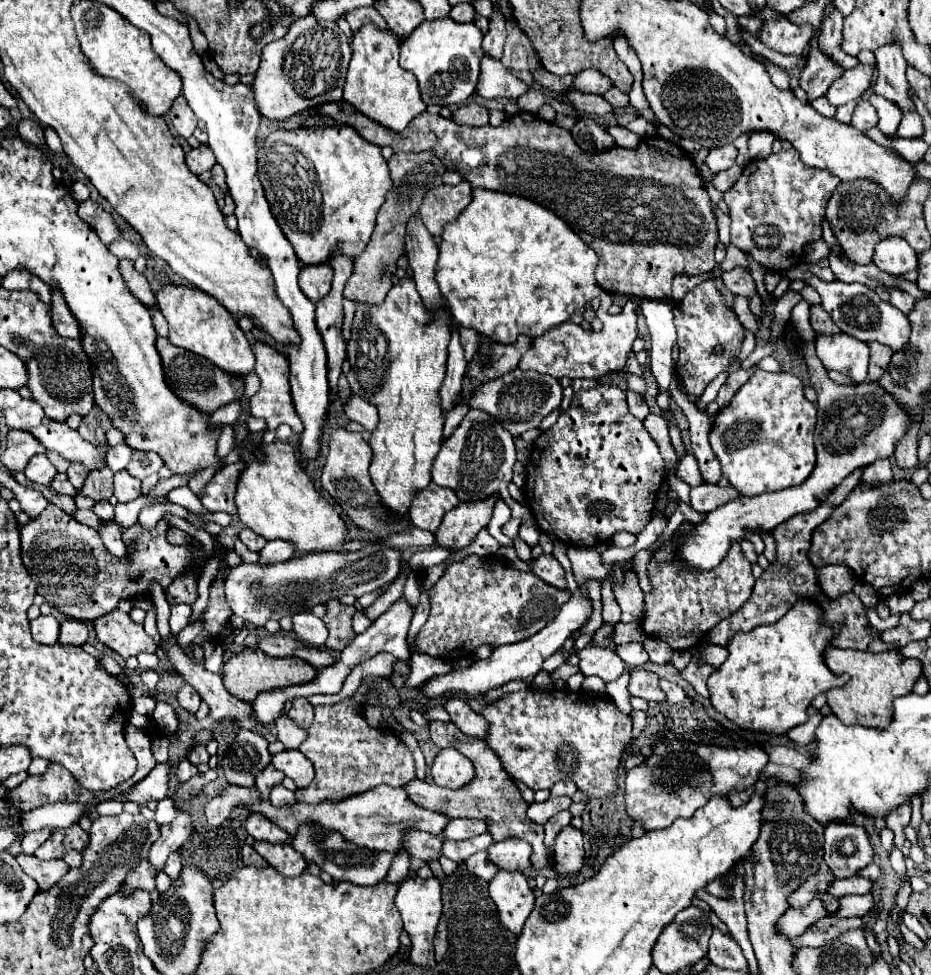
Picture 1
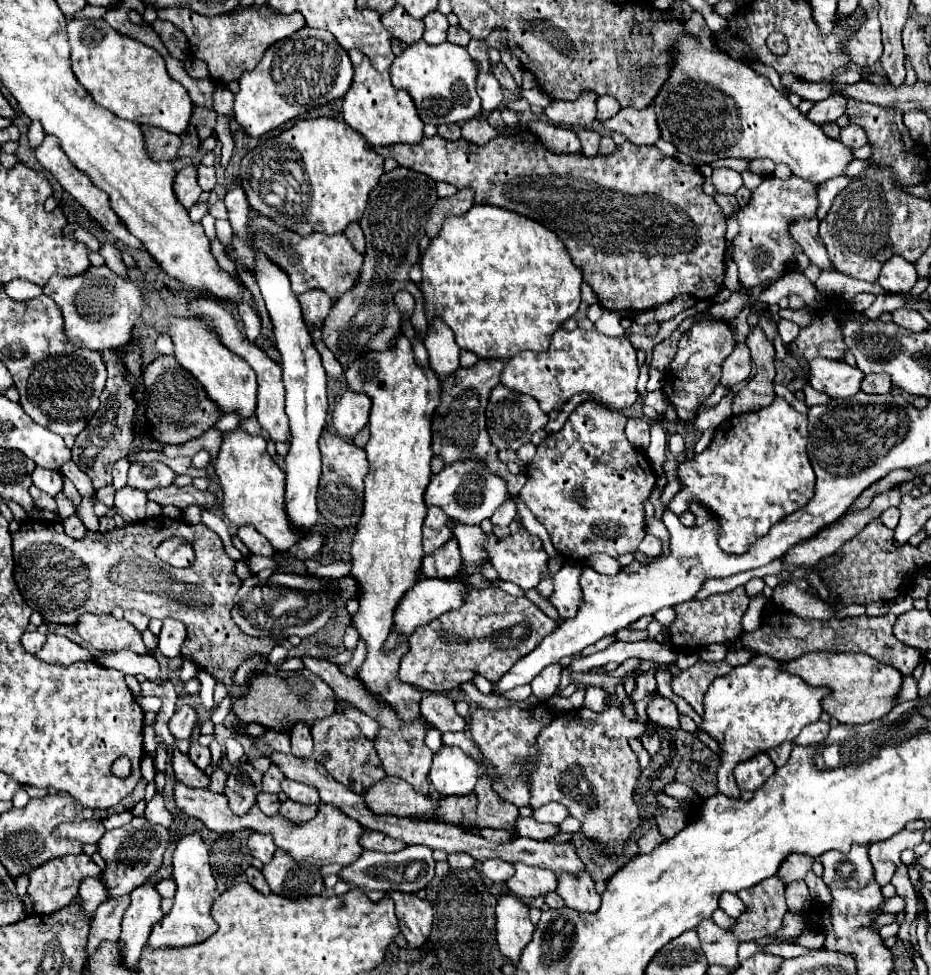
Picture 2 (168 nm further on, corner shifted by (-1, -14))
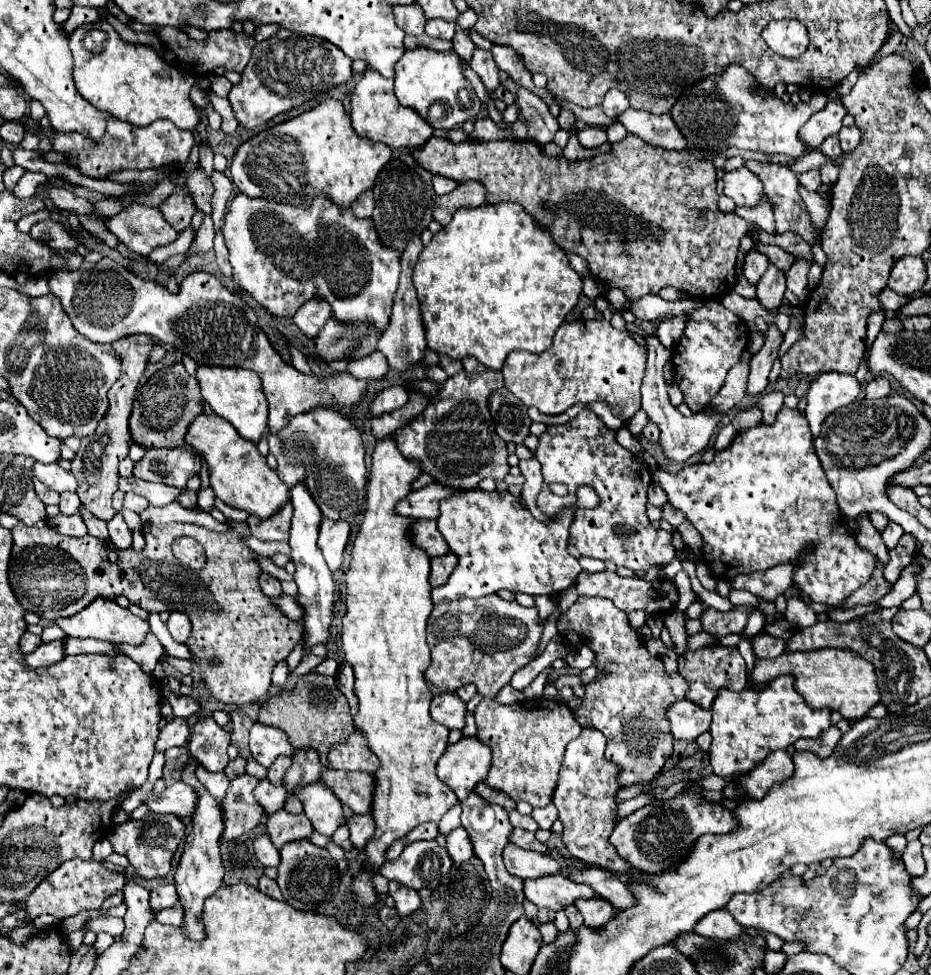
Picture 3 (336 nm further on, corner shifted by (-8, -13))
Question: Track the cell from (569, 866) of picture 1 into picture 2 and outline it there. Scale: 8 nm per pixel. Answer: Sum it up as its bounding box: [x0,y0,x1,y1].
[557,870,601,912]

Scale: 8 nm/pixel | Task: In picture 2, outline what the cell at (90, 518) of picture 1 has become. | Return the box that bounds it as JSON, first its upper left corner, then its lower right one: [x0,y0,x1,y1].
[63,516,87,538]

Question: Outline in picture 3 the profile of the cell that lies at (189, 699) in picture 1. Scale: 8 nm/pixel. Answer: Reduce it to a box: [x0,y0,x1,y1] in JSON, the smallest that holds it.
[154,717,188,753]

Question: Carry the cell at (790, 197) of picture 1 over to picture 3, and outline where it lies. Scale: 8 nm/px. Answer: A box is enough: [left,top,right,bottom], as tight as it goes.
[744,249,768,285]

